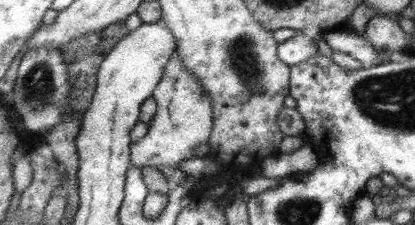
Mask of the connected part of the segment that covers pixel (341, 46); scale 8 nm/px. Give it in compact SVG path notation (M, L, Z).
M343 29L321 31L321 36L332 50L338 50L352 56L362 68L378 65L381 62L379 53L366 41L363 36L354 35Z

